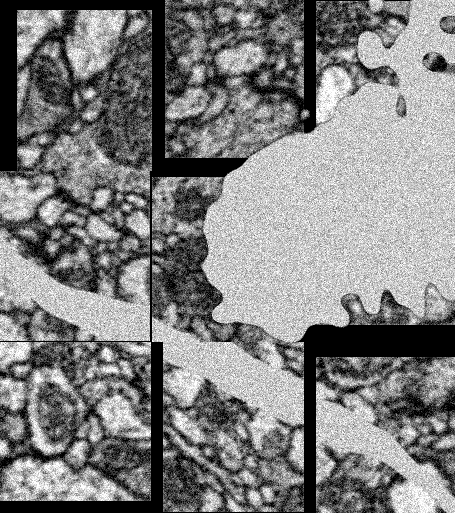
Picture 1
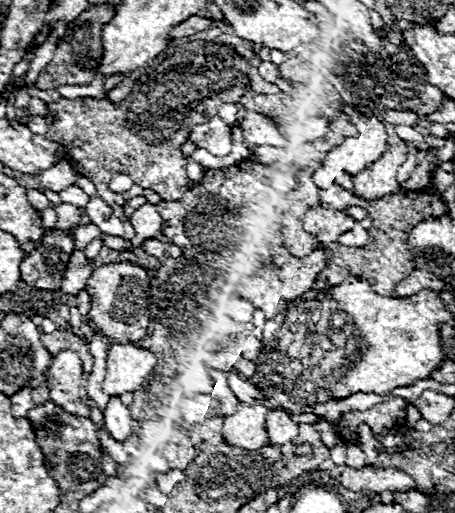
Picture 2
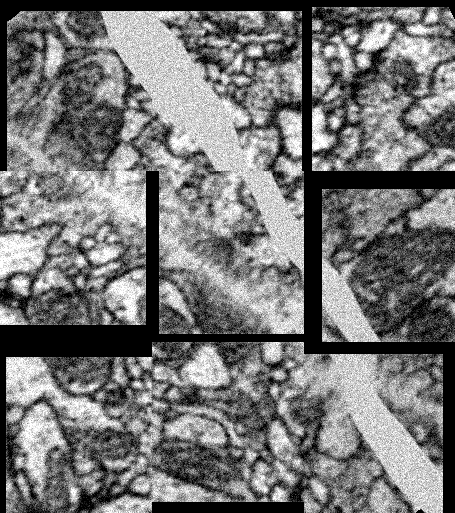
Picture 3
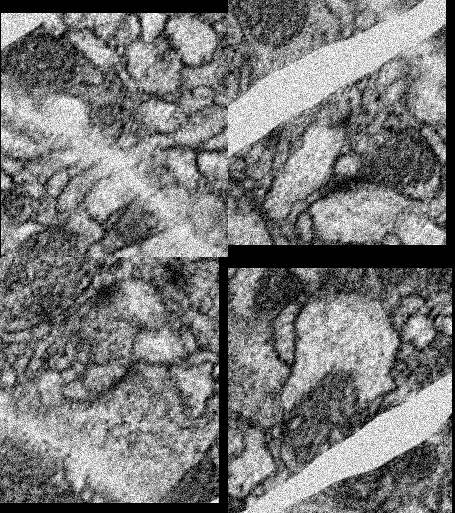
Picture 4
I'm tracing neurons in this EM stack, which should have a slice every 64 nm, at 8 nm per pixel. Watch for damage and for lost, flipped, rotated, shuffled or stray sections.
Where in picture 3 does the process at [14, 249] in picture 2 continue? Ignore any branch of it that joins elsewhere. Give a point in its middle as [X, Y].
[41, 439]

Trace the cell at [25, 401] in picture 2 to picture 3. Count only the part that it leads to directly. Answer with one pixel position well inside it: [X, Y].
[142, 485]

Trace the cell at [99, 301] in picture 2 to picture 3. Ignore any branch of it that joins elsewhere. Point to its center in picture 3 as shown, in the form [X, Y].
[163, 321]

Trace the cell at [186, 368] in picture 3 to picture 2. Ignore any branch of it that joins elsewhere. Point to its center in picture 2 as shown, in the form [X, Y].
[126, 366]

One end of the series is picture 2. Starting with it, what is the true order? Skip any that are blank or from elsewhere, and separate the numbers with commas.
2, 1, 4, 3

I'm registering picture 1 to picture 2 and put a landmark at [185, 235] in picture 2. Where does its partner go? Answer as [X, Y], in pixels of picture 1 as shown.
[171, 225]

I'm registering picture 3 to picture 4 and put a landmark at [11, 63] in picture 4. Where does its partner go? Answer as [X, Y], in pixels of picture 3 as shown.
[206, 302]

